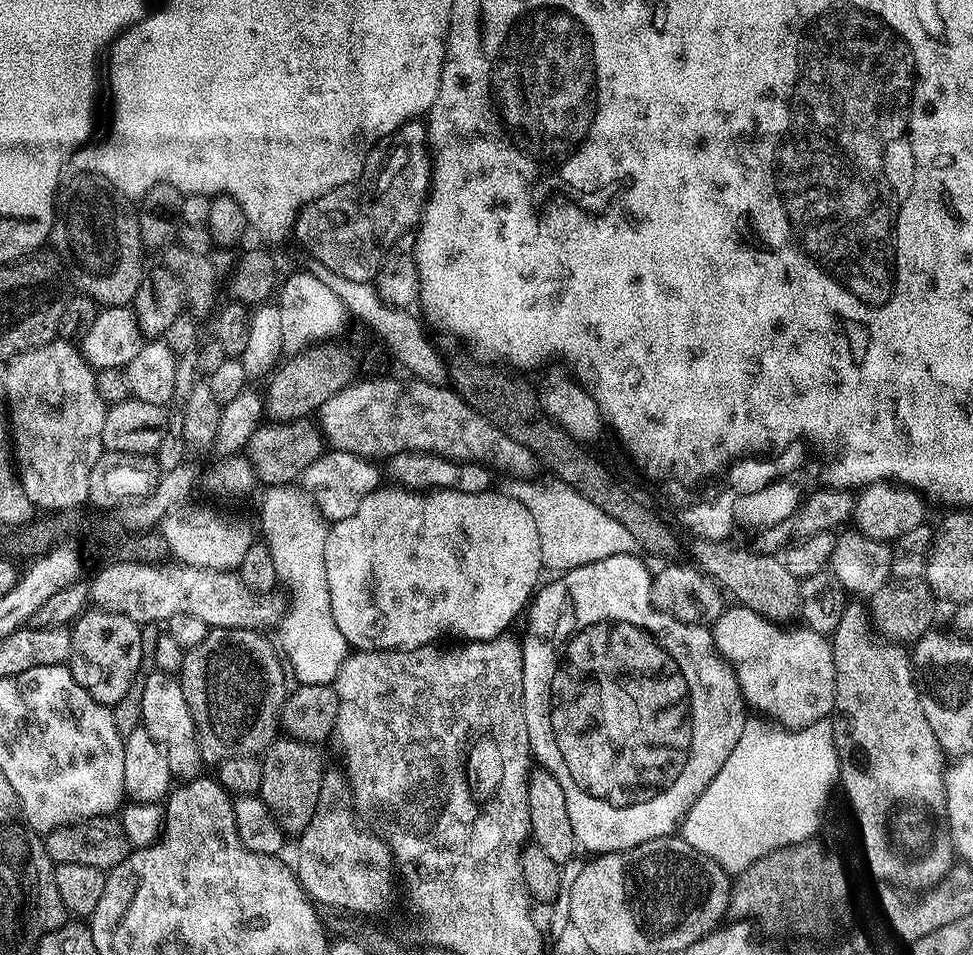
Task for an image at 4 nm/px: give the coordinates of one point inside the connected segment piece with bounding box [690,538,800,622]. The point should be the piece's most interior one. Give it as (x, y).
(759, 582)

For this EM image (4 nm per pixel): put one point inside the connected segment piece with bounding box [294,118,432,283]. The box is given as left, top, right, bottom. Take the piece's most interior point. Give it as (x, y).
(350, 230)

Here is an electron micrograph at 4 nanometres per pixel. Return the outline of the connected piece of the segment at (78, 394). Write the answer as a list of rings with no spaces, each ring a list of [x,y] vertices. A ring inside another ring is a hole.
[[[64,338],[19,352],[7,364],[6,415],[14,464],[26,498],[40,510],[73,510],[79,504],[87,505],[90,470],[106,452],[102,424],[109,405],[100,397],[97,369],[75,343]]]

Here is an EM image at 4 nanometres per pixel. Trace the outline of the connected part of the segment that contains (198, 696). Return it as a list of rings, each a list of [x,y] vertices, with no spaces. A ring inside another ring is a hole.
[[[209,628],[206,638],[202,638],[198,646],[185,651],[178,679],[182,694],[186,694],[186,706],[190,706],[194,718],[205,765],[215,766],[226,758],[239,756],[259,757],[277,739],[280,712],[286,699],[286,668],[278,655],[277,645],[273,641],[271,644],[264,634],[255,628]]]

